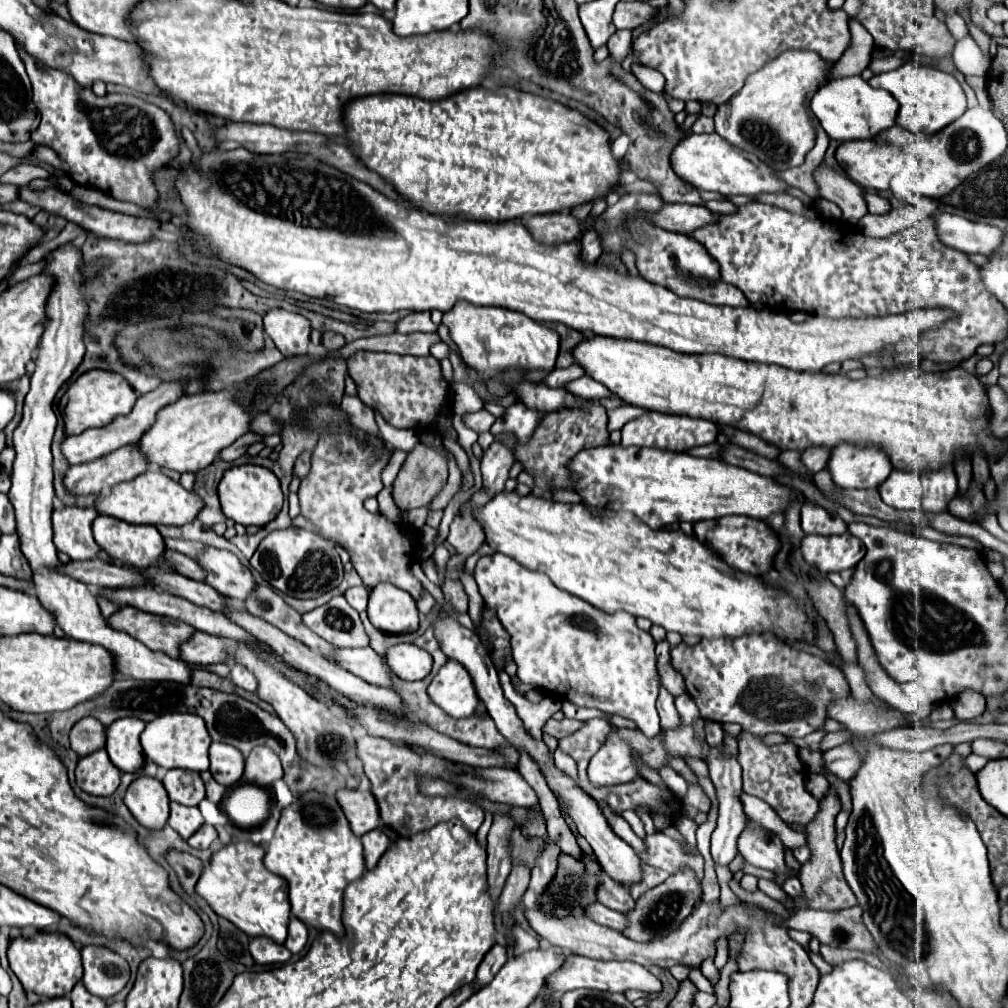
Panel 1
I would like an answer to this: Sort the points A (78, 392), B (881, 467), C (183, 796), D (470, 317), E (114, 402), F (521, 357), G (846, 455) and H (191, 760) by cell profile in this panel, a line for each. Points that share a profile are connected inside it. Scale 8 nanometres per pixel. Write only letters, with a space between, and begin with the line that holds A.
A E
B G
C
D F
H

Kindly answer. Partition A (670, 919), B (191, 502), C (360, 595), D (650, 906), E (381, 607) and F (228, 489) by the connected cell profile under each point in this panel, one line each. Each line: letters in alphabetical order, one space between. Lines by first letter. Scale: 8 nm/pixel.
A D
B
C
E
F

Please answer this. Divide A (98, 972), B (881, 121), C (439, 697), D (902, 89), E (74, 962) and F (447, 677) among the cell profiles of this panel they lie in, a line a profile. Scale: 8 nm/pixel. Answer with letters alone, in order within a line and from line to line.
A
B
C F
D
E

